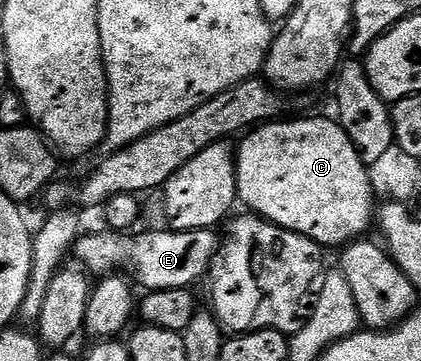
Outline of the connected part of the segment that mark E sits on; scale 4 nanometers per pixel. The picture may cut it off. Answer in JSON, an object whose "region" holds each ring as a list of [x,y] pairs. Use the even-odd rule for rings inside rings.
{"region":[[[164,228],[165,230],[153,230],[150,234],[141,234],[138,238],[129,238],[128,233],[125,232],[104,232],[105,234],[89,234],[89,232],[82,233],[81,237],[77,239],[77,243],[75,245],[75,254],[77,252],[77,258],[82,267],[90,275],[93,276],[109,276],[114,272],[124,272],[138,287],[142,286],[142,291],[148,292],[151,290],[166,290],[167,288],[183,288],[184,290],[196,287],[196,282],[200,280],[200,278],[204,279],[206,275],[208,275],[209,268],[213,264],[213,257],[217,255],[217,248],[219,245],[219,234],[217,238],[218,231],[216,229],[210,228],[208,230],[172,230],[169,228]]]}

